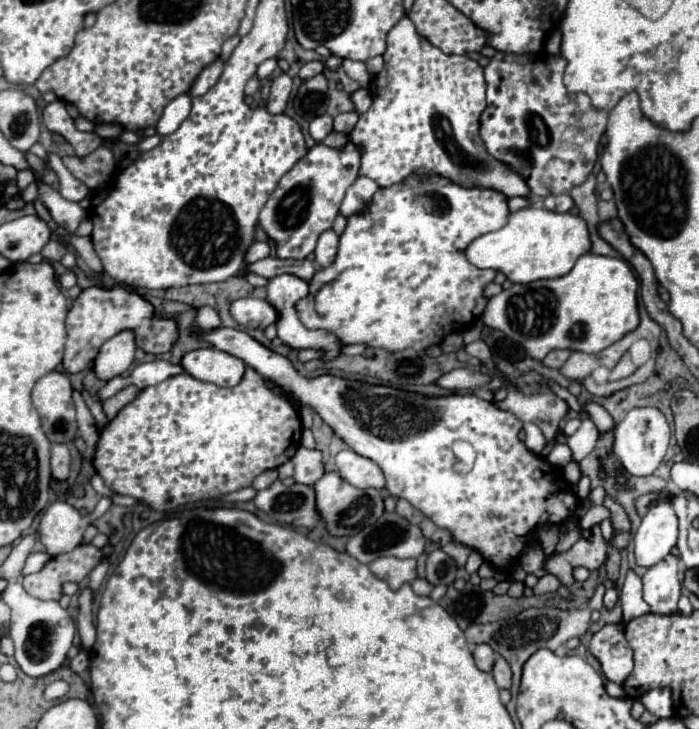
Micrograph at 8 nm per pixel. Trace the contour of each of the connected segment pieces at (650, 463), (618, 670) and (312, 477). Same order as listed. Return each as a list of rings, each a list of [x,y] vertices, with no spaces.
[[[633,408],[623,422],[615,426],[615,440],[613,440],[613,454],[621,462],[621,466],[631,476],[649,476],[655,468],[663,462],[665,452],[669,448],[671,430],[665,416],[657,408]]]
[[[609,624],[595,632],[589,652],[601,662],[607,680],[623,684],[633,672],[633,650],[629,648],[619,624]]]
[[[299,446],[295,456],[291,458],[291,462],[295,464],[295,474],[293,474],[295,482],[311,486],[325,474],[323,456],[319,450],[309,450],[309,448]]]

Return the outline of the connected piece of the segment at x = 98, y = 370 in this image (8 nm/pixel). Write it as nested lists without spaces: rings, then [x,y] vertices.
[[[125,330],[113,338],[109,338],[103,346],[99,356],[95,358],[93,370],[99,380],[111,380],[119,374],[123,374],[131,364],[135,356],[135,338],[133,332]]]

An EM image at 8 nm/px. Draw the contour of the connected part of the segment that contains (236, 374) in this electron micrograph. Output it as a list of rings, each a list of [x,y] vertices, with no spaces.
[[[213,346],[187,352],[179,364],[189,376],[203,382],[213,382],[217,386],[235,386],[241,382],[245,372],[243,360]]]

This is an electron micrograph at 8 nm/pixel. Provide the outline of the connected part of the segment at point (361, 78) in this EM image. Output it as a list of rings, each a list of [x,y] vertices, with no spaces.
[[[343,60],[343,70],[349,78],[357,80],[361,84],[361,88],[369,88],[371,86],[371,74],[367,72],[363,62],[355,62],[355,60]]]

